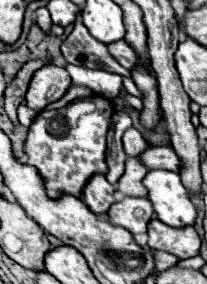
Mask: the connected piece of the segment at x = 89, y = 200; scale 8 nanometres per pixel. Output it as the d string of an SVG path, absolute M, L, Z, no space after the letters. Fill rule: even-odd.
M92 175L88 185L84 185L82 189L82 201L96 215L106 215L108 207L116 201L112 193L114 193L114 185L110 185L104 175Z

